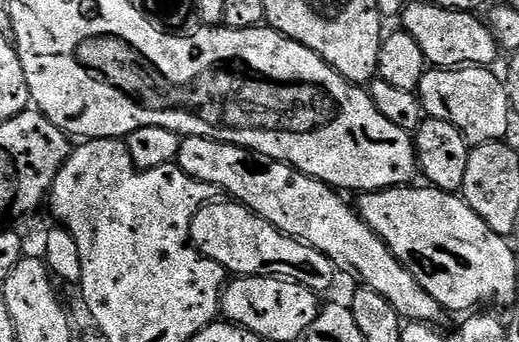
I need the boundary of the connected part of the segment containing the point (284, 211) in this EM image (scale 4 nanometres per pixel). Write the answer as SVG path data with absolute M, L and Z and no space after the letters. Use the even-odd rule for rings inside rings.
M184 137L178 143L178 159L176 162L179 169L203 181L214 185L227 198L233 199L237 204L246 206L250 212L258 217L263 217L272 227L276 227L285 237L291 237L302 241L308 247L320 251L333 263L339 274L347 273L350 277L358 280L359 286L376 291L389 303L406 323L435 324L439 315L442 315L441 306L426 291L412 279L412 271L408 271L392 255L392 251L383 243L362 220L362 214L358 212L353 204L345 201L345 196L340 195L339 190L331 189L323 181L317 181L315 177L309 177L293 169L288 163L272 159L268 155L254 153L239 145L226 145L222 141L213 141L207 137Z

